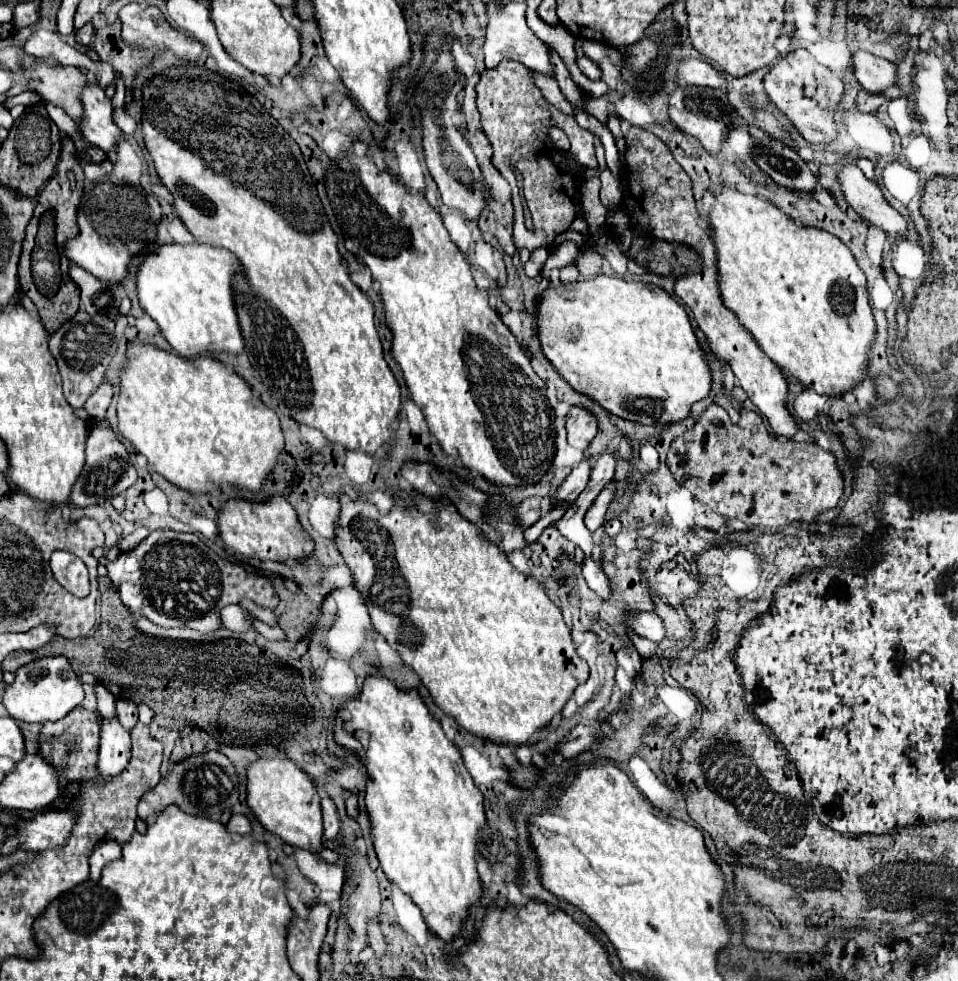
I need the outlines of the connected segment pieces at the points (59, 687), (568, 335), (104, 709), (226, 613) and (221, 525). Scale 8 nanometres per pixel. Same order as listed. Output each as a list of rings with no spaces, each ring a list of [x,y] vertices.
[[[62,655],[42,657],[28,665],[22,665],[14,671],[14,683],[6,685],[2,703],[12,719],[24,723],[44,723],[58,721],[68,715],[74,707],[78,707],[84,699],[84,689],[78,675],[72,671],[70,661]]]
[[[596,275],[576,283],[548,279],[540,301],[536,307],[536,329],[546,359],[574,391],[588,395],[608,413],[642,425],[660,427],[684,419],[692,403],[708,395],[712,381],[704,353],[698,347],[684,307],[664,289],[610,275]]]
[[[94,685],[94,693],[96,693],[96,701],[98,701],[98,709],[100,709],[100,713],[102,715],[108,715],[108,717],[112,717],[112,715],[116,715],[114,711],[116,711],[116,707],[114,707],[114,703],[116,703],[116,697],[104,687],[104,685]]]
[[[238,605],[224,607],[224,611],[220,613],[222,627],[228,629],[228,631],[248,631],[248,629],[252,629],[250,617],[252,617],[252,615],[246,615],[246,611],[240,609]]]
[[[272,495],[264,501],[252,503],[246,499],[230,499],[218,509],[216,517],[218,537],[244,557],[258,557],[260,561],[288,561],[304,559],[312,553],[312,539],[298,523],[296,511],[282,495]]]

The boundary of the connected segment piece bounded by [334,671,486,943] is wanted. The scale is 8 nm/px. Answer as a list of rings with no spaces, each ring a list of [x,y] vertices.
[[[376,671],[376,673],[370,673],[366,675],[364,679],[364,687],[362,691],[352,699],[352,701],[346,701],[338,707],[336,711],[336,717],[334,717],[334,741],[336,745],[348,749],[352,755],[356,755],[364,769],[366,769],[366,791],[364,791],[364,803],[366,803],[366,811],[368,811],[368,821],[370,821],[370,837],[372,837],[372,843],[374,843],[374,849],[376,849],[376,855],[378,855],[378,861],[386,873],[386,877],[396,883],[406,895],[410,895],[410,899],[420,907],[422,911],[422,917],[426,921],[426,925],[444,941],[452,941],[458,931],[464,927],[466,923],[466,909],[470,905],[474,905],[476,901],[480,901],[480,893],[482,893],[482,881],[480,881],[480,875],[476,871],[476,859],[480,857],[480,849],[482,849],[482,843],[480,843],[480,829],[486,825],[486,817],[484,817],[484,803],[482,803],[482,793],[478,791],[478,787],[474,785],[468,769],[464,767],[462,763],[462,757],[460,757],[460,751],[456,749],[456,745],[452,741],[446,739],[440,723],[430,715],[428,707],[424,705],[420,693],[416,689],[408,689],[408,691],[402,691],[396,687],[396,683],[392,683],[382,671]]]

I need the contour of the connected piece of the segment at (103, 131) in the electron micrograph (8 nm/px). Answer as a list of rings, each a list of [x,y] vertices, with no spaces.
[[[92,77],[80,93],[82,103],[82,121],[76,123],[80,137],[94,147],[100,147],[106,153],[116,149],[116,143],[122,139],[120,129],[112,123],[112,105],[110,99],[104,99],[104,91],[98,85],[98,79]]]

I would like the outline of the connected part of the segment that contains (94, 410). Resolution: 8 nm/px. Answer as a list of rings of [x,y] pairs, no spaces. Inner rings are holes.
[[[102,383],[96,393],[84,403],[84,411],[88,413],[90,419],[102,419],[108,405],[112,401],[112,385],[110,383]]]

